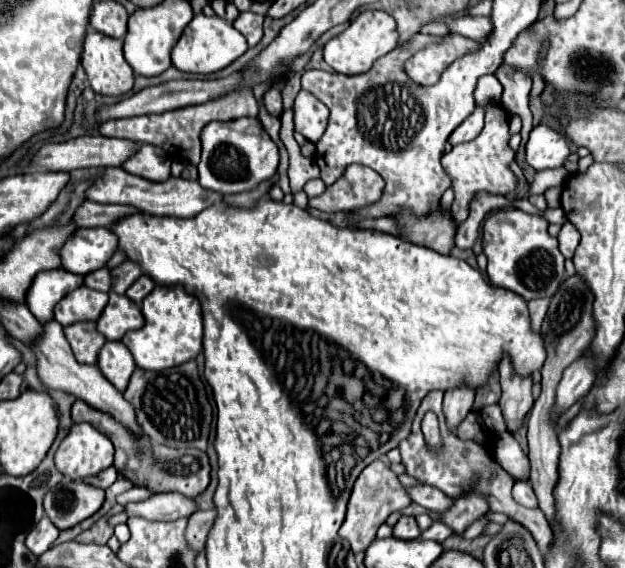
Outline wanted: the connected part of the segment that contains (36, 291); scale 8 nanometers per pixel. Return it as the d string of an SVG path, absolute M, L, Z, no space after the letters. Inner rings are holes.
M63 268L45 270L33 278L33 282L27 290L25 302L39 322L49 322L53 318L55 304L65 294L69 294L71 290L75 290L79 286L81 286L79 274L69 274Z

